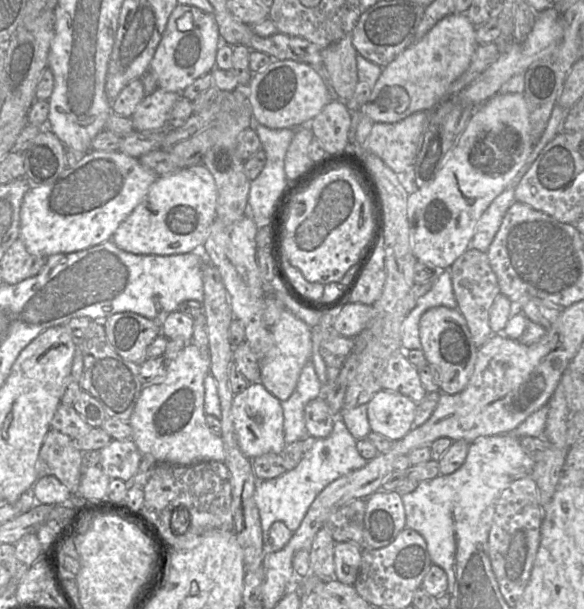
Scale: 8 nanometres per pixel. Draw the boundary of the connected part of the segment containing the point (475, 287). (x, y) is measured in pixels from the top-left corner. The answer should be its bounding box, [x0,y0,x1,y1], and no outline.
[448,247,501,349]

